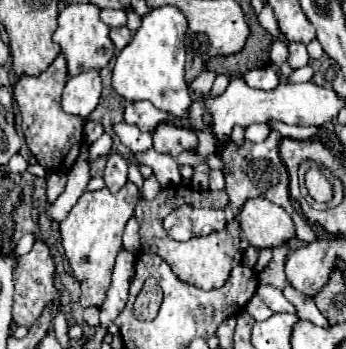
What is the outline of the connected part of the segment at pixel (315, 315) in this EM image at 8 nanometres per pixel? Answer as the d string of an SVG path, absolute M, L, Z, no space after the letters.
M290 283L284 287L284 297L296 307L298 311L298 317L300 319L308 319L312 321L314 325L320 325L320 327L328 327L328 321L324 319L324 315L318 311L318 307L314 305L314 299L296 291Z

